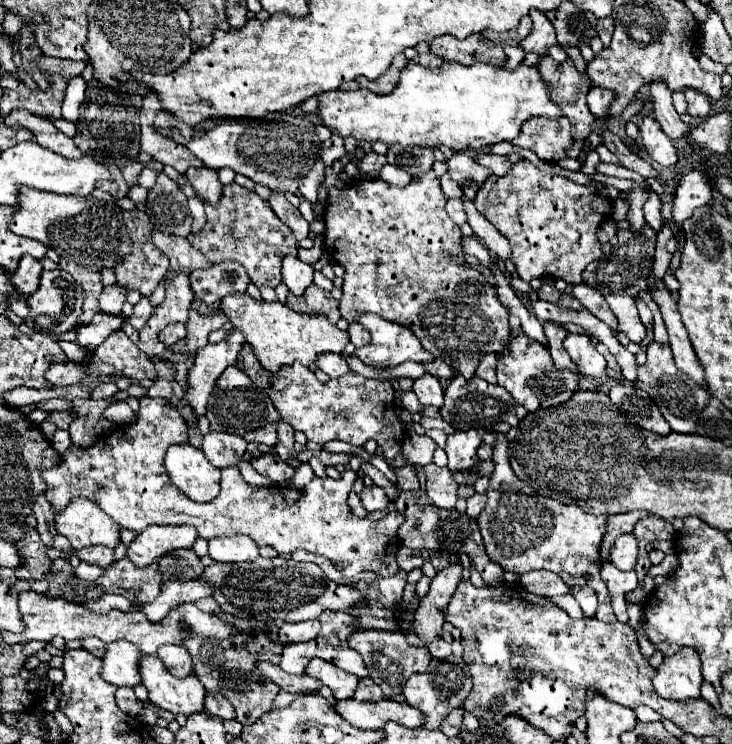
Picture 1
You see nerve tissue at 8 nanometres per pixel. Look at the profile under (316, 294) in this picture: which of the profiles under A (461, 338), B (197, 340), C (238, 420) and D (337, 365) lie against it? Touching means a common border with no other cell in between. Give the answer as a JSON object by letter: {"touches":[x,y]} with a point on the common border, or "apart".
{"A":{"touches":[339,309]},"B":"apart","C":"apart","D":"apart"}

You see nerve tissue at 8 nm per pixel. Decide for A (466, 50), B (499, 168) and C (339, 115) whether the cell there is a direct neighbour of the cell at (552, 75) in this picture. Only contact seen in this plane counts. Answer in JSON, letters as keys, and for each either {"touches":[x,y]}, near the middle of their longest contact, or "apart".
{"A":"apart","B":"apart","C":{"touches":[549,91]}}

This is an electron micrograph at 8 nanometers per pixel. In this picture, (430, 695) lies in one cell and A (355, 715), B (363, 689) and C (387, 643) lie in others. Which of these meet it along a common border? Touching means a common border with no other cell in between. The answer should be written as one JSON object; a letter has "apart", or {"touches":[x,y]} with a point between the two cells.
{"A":{"touches":[418,709]},"B":"apart","C":{"touches":[416,673]}}

